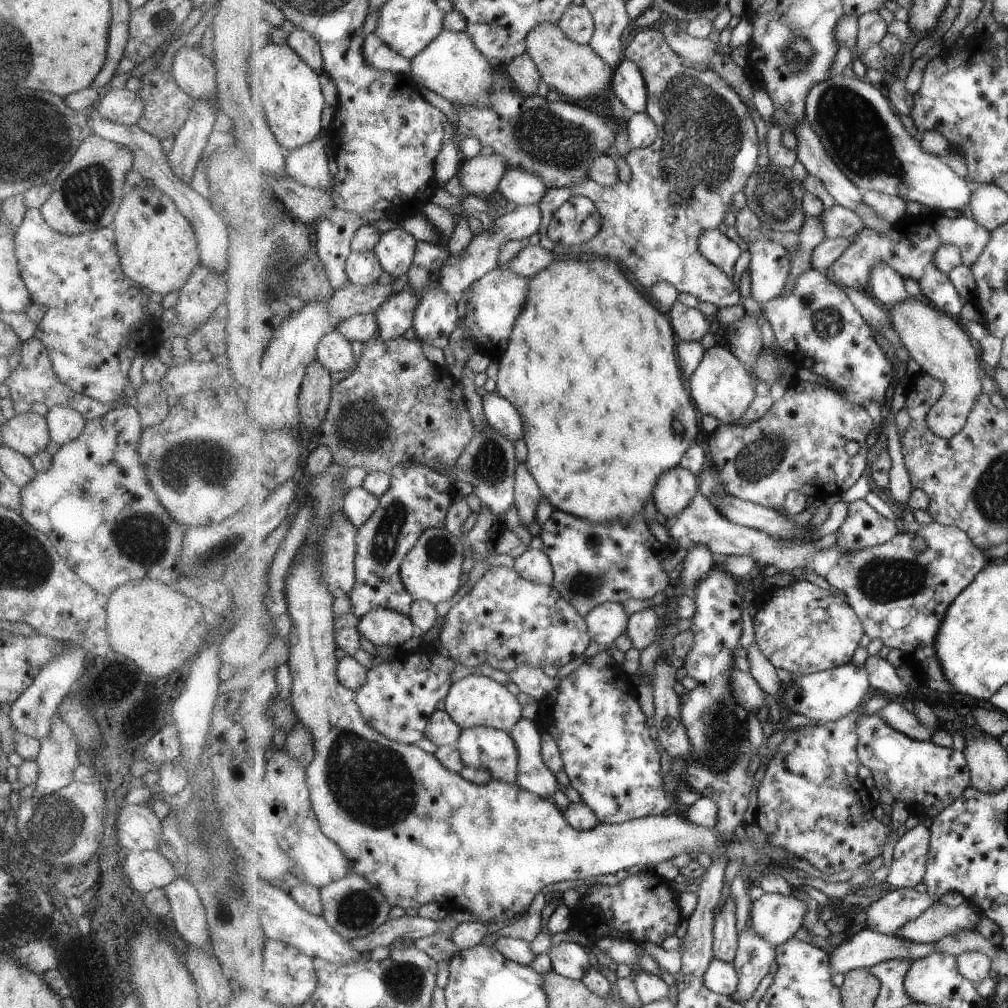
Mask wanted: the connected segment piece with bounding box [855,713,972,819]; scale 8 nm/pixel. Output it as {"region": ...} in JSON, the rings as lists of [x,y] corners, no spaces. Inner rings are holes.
{"region":[[[878,713],[861,715],[855,722],[860,736],[858,755],[862,764],[871,770],[874,790],[888,790],[918,818],[934,819],[972,786],[970,764],[963,751],[915,740],[893,728]]]}

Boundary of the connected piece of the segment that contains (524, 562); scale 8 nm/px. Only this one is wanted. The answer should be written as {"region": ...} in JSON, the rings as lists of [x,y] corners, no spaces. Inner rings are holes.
{"region":[[[528,549],[514,559],[514,568],[527,580],[538,585],[553,586],[554,568],[549,556],[543,549]]]}

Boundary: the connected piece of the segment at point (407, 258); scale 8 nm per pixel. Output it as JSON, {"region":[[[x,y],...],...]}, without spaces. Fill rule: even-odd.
{"region":[[[400,224],[384,227],[381,238],[374,248],[384,272],[395,278],[408,274],[417,250],[417,238],[403,230]]]}

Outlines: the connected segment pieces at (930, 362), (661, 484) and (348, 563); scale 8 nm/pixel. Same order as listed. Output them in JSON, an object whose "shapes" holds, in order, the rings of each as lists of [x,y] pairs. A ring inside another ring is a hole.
{"shapes":[[[[912,298],[888,310],[894,329],[902,338],[909,356],[921,366],[923,372],[945,383],[943,396],[928,412],[928,426],[940,437],[953,438],[966,426],[971,411],[983,394],[981,372],[989,372],[981,361],[977,343],[969,335],[964,323],[937,307],[928,306],[925,299]]],[[[677,465],[666,470],[654,488],[654,502],[665,518],[675,518],[700,492],[699,475]]],[[[343,513],[334,515],[332,525],[326,532],[323,540],[326,542],[324,545],[324,553],[326,556],[323,558],[324,566],[322,567],[322,579],[327,583],[330,591],[334,594],[334,598],[349,596],[350,592],[354,590],[356,585],[356,556],[358,551],[357,535],[359,527]]]]}

